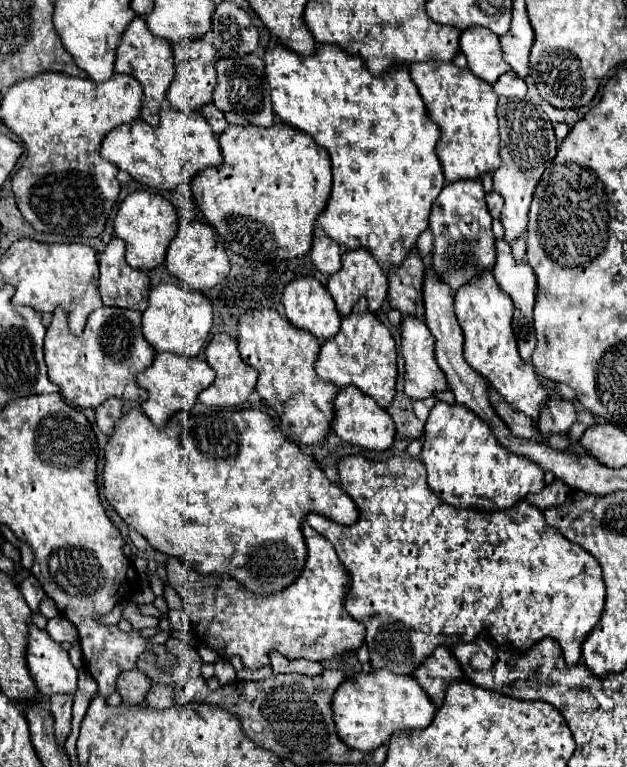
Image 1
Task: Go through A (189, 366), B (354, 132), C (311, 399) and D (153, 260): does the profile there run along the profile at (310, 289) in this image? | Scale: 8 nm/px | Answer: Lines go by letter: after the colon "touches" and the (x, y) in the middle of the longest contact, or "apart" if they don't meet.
A: apart
B: apart
C: touches (301, 328)
D: apart

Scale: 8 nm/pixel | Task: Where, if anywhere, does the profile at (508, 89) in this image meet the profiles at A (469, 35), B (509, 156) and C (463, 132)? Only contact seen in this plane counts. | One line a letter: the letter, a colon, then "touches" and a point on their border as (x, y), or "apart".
A: touches (501, 76)
B: touches (511, 97)
C: touches (495, 92)

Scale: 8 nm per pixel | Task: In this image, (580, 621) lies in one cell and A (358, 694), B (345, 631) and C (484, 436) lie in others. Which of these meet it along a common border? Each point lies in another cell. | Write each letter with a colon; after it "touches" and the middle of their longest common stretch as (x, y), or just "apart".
A: touches (392, 671)
B: touches (346, 572)
C: touches (460, 506)

